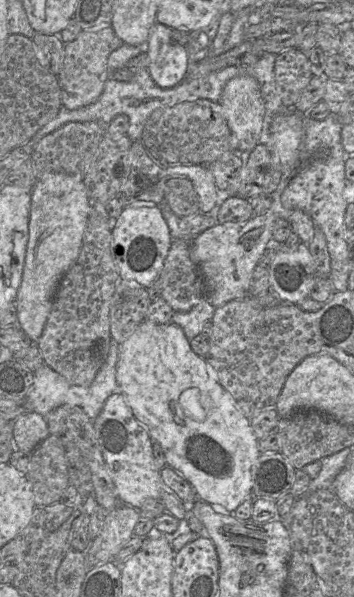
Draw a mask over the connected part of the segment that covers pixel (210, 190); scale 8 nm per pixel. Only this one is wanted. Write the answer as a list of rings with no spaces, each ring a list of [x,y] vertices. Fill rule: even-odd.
[[[180,164],[168,166],[164,170],[168,178],[186,177],[193,183],[202,213],[209,213],[220,204],[221,193],[207,165]]]

